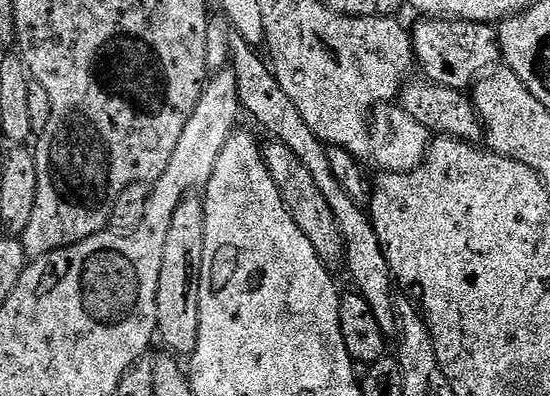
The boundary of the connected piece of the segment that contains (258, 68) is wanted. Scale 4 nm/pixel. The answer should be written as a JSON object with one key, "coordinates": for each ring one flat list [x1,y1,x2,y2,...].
{"coordinates":[[236,40,231,43,230,69,238,84,240,109,245,115,249,114,269,134,267,136,269,139,290,148,290,152,294,152,294,156,302,160,306,172,314,176,314,184,318,184,322,196,330,204,340,235,344,237,343,265,348,266,348,274,356,285,353,287,370,304,374,312,374,320,378,320,378,328,382,328,384,335,395,335,398,330,398,314,396,318,396,306,392,303,394,279,392,271,388,269,382,244,372,227,372,219,356,205,356,202,350,200,348,194,338,184,338,180,334,180,334,172,330,172,330,160,324,143,318,136,314,136,314,132,310,132,310,124,302,120,298,108,294,108,294,100,290,100,286,92,282,92,282,84,278,84,278,80,272,75,271,65,256,54,259,53,245,42]]}

